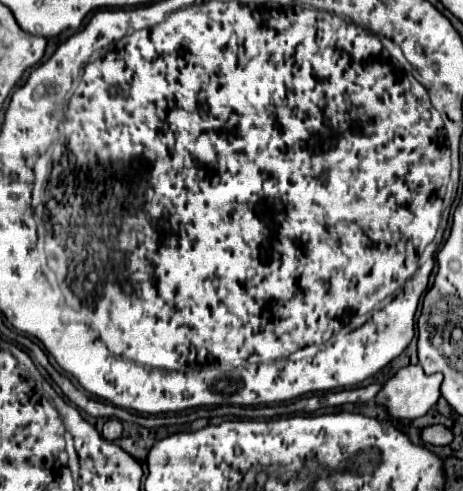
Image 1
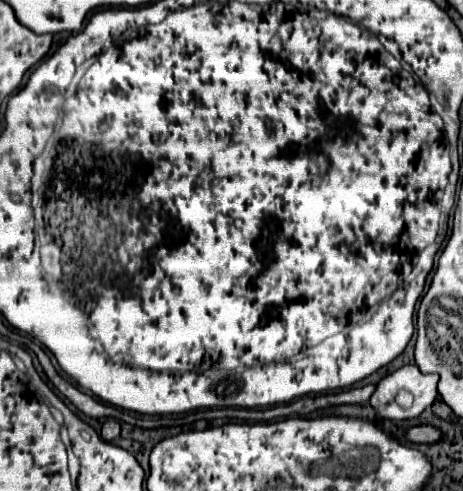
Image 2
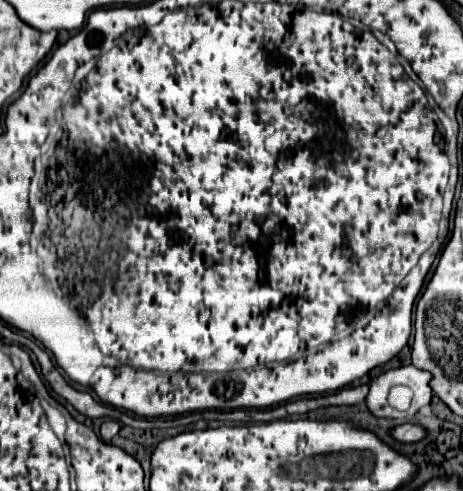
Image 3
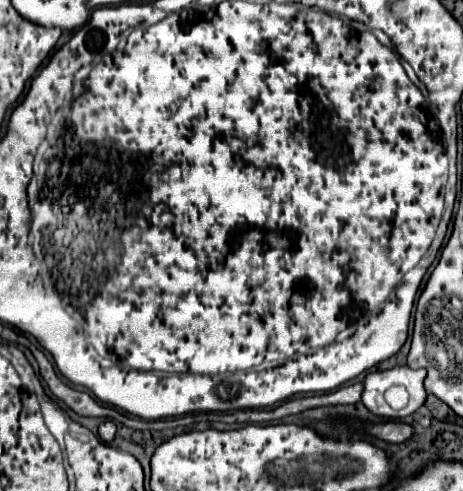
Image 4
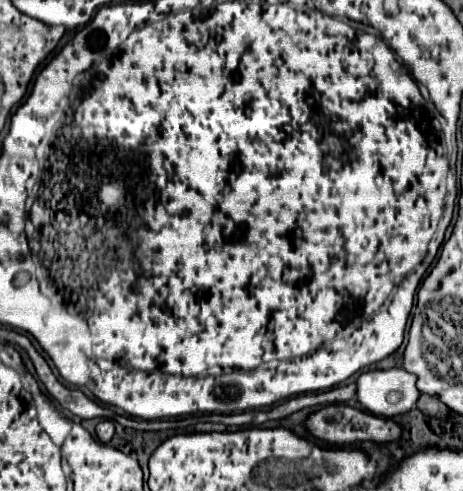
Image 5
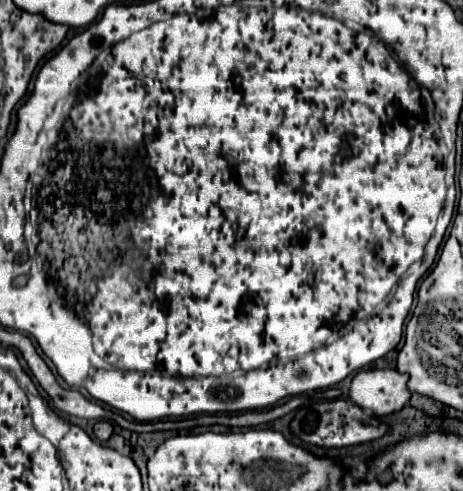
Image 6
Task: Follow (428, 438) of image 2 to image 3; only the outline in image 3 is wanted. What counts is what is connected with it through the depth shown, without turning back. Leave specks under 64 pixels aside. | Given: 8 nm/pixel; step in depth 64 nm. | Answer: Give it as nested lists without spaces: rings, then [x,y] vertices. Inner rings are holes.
[[[402,424],[398,426],[396,430],[392,430],[392,436],[400,442],[420,442],[424,440],[428,434],[422,426],[416,426],[416,424]]]

